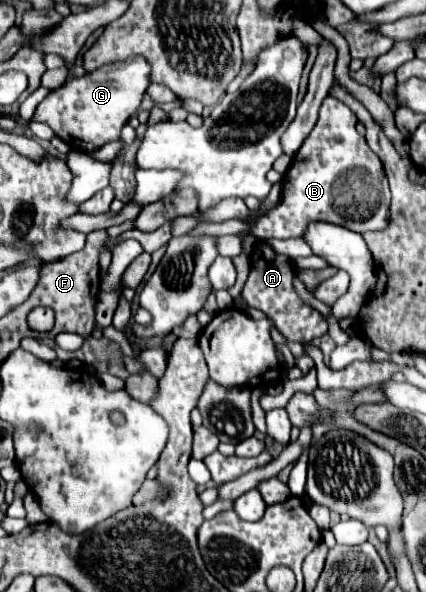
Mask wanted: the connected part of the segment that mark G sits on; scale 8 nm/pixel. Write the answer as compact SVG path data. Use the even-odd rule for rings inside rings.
M131 56L125 62L109 64L81 78L73 78L61 88L51 90L51 94L37 106L33 120L47 122L71 148L93 152L119 138L121 128L141 104L141 98L149 86L149 72L151 68L143 56Z

